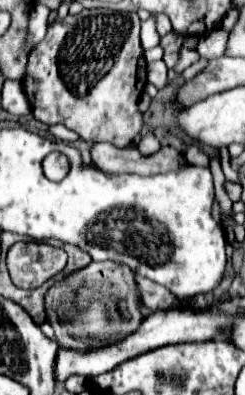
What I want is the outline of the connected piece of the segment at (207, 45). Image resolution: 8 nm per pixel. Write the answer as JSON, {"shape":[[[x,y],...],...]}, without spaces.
{"shape":[[[217,28],[215,32],[201,36],[199,44],[197,44],[197,52],[201,54],[201,58],[205,60],[213,60],[213,58],[221,58],[227,50],[227,32],[223,28]]]}

